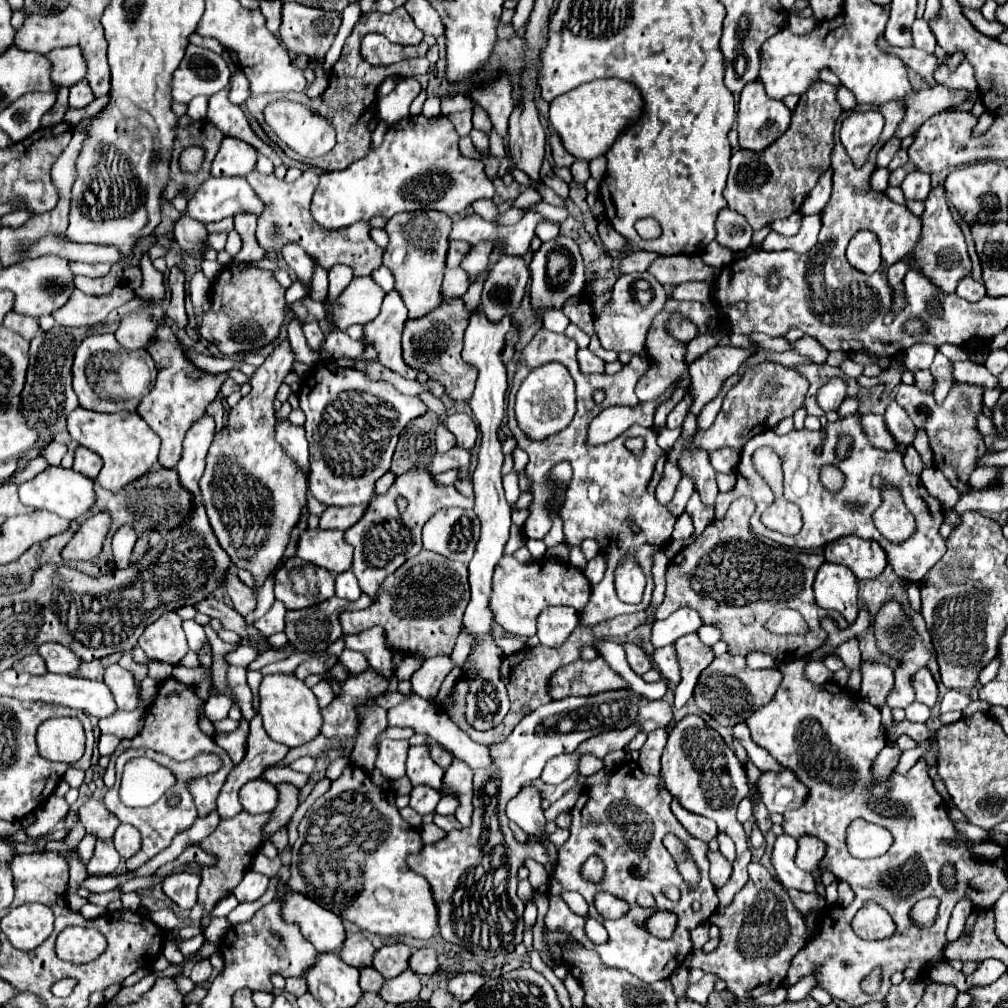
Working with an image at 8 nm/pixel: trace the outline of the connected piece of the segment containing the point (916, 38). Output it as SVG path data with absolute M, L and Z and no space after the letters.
M915 20L911 34L913 34L913 46L915 48L921 48L925 52L935 52L937 42L935 42L935 36L933 36L933 32L925 20Z

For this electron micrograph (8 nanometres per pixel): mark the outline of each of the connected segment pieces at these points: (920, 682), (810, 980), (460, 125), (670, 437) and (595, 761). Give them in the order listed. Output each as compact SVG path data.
M921 668L913 680L913 690L915 690L915 696L917 696L917 702L933 708L933 704L937 702L937 682L933 680L931 672L927 668Z
M807 974L805 978L801 978L793 988L789 988L789 994L787 994L787 1000L801 1000L805 998L817 984L817 978L813 978L811 974Z
M455 112L455 114L449 114L447 118L453 122L453 126L461 138L469 136L469 132L473 128L471 126L471 112Z
M682 427L673 430L662 428L658 433L657 443L665 451L668 451L672 448L672 443L674 443L681 436L681 433Z
M583 754L581 762L579 762L579 772L583 776L591 776L591 774L599 772L601 768L603 768L603 760L599 760L599 758L591 756L591 754Z

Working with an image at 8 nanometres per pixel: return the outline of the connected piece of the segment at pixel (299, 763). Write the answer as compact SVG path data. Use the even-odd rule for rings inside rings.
M303 756L303 758L295 760L295 762L293 762L289 768L297 770L297 772L305 772L305 774L311 774L311 772L315 770L315 758L311 758L311 756Z

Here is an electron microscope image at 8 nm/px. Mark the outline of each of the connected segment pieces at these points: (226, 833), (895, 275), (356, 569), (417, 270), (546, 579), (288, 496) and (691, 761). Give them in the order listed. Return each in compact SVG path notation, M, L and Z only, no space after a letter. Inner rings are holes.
M239 812L233 818L223 818L219 822L219 826L215 828L213 834L209 834L199 848L205 850L207 854L215 856L217 862L213 866L203 864L201 866L201 884L199 884L199 904L203 906L203 916L201 916L201 932L207 930L209 926L209 912L215 908L215 904L223 898L227 898L229 894L233 894L235 886L239 884L239 880L245 876L245 872L251 868L253 856L257 854L257 850L263 846L265 838L263 838L263 826L269 822L273 814L259 814L259 816L251 816L247 812Z
M937 186L935 190L931 190L929 198L925 200L925 212L921 214L921 224L923 224L921 236L919 236L919 242L917 242L917 246L915 246L909 262L907 260L897 262L897 264L893 264L887 270L887 278L889 278L889 282L891 282L894 290L894 301L891 312L883 320L887 325L893 322L895 314L906 306L903 294L903 276L909 270L919 270L943 294L953 294L955 288L957 288L957 282L961 278L969 276L969 272L971 272L971 260L969 260L969 254L967 254L967 244L965 244L965 238L961 234L961 228L957 226L957 222L953 220L951 212L949 212L943 186Z
M411 468L405 474L399 474L385 494L375 494L363 518L345 532L345 540L353 546L351 570L357 576L361 590L369 596L375 596L387 574L395 572L407 558L421 552L423 524L441 508L451 506L473 508L473 498L461 496L455 486L437 484L429 468ZM399 500L407 502L405 508L399 506Z
M415 210L395 214L385 226L389 234L389 246L383 254L383 264L395 276L395 290L409 308L409 318L421 318L423 314L435 310L435 306L439 306L443 300L441 282L445 274L451 224L451 218L443 212Z
M503 556L495 566L493 574L493 592L491 592L491 610L497 624L515 636L531 638L537 632L537 617L547 606L573 606L581 612L591 594L591 584L583 572L575 570L569 563L541 558L537 562L521 564L513 556Z
M281 340L279 346L265 358L265 364L255 370L249 384L253 390L241 398L241 402L229 410L227 426L215 434L215 440L207 454L207 468L205 474L199 480L203 506L207 510L211 528L221 544L221 548L229 554L235 568L245 568L255 578L255 596L259 596L263 582L267 576L275 570L275 566L281 562L285 548L291 540L291 532L297 526L301 512L305 508L305 496L307 496L307 474L297 466L293 458L289 458L279 442L275 440L275 408L273 400L277 394L277 388L281 386L283 378L293 370L295 366L295 352L291 350L289 340Z
M677 722L675 728L671 730L667 746L663 750L661 774L667 782L667 790L679 798L683 808L715 820L719 830L727 832L733 838L733 842L737 846L733 874L731 874L729 882L723 886L723 890L717 890L719 906L729 906L733 896L749 882L747 866L751 862L751 850L747 844L745 830L735 818L737 804L749 792L745 766L737 760L735 752L725 744L725 740L707 722Z

